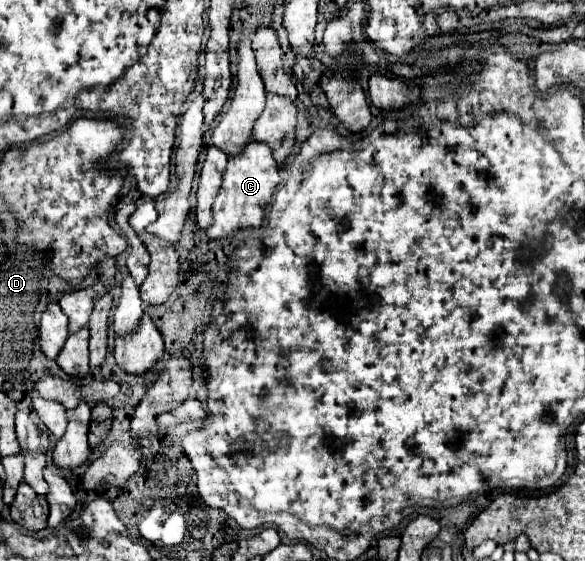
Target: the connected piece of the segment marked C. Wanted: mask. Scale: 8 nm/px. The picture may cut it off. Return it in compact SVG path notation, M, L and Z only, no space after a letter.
M250 142L240 156L228 160L222 188L214 200L214 224L206 230L210 240L226 240L242 228L260 228L264 220L266 206L272 198L274 188L280 184L278 166L272 158L272 152L262 142Z

